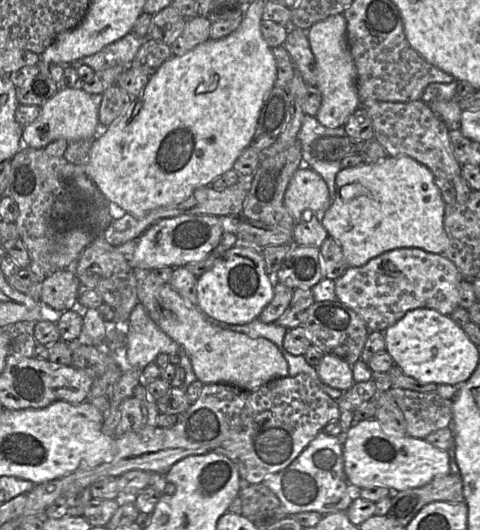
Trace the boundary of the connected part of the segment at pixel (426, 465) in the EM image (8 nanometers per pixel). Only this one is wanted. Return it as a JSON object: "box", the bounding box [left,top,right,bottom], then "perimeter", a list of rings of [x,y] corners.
{"box":[343,419,451,491],"perimeter":[[[367,419],[355,422],[347,432],[343,443],[344,473],[348,481],[363,489],[373,486],[383,486],[391,491],[404,491],[422,487],[437,476],[451,473],[449,454],[446,450],[433,447],[425,439],[411,436],[396,437],[389,434],[377,419]]]}

